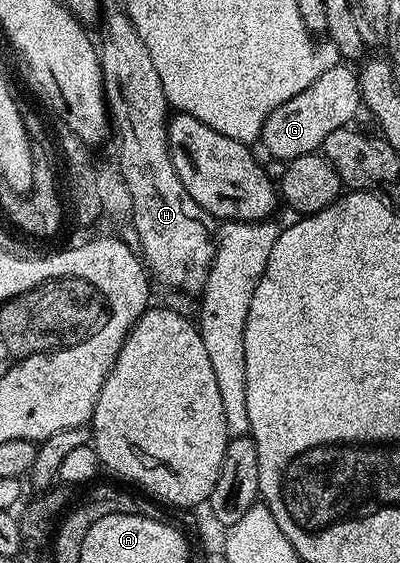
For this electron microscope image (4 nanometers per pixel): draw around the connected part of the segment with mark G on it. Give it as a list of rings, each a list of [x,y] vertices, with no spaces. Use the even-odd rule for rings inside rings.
[[[344,66],[326,69],[326,73],[322,73],[314,85],[310,85],[310,89],[302,89],[302,93],[290,97],[281,107],[275,107],[268,114],[262,132],[262,144],[271,158],[287,161],[319,152],[334,129],[349,126],[352,118],[362,111],[357,72]]]

